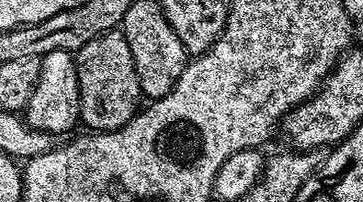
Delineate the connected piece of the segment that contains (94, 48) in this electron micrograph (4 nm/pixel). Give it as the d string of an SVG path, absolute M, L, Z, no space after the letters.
M116 29L101 37L93 37L81 49L74 52L77 81L79 82L79 118L84 128L95 133L116 131L124 127L140 110L143 90L137 81L137 69L133 65L133 53L129 53L129 41L125 41L122 30Z

